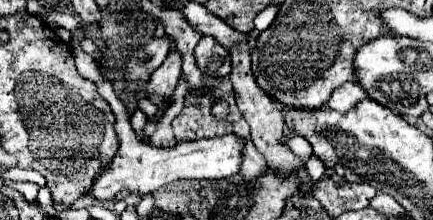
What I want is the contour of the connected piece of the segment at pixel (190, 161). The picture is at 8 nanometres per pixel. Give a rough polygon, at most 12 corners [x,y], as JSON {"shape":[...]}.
{"shape":[[70,31],[76,69],[116,115],[120,149],[84,197],[146,195],[178,179],[240,171],[244,139],[152,147],[130,127],[124,103]]}

